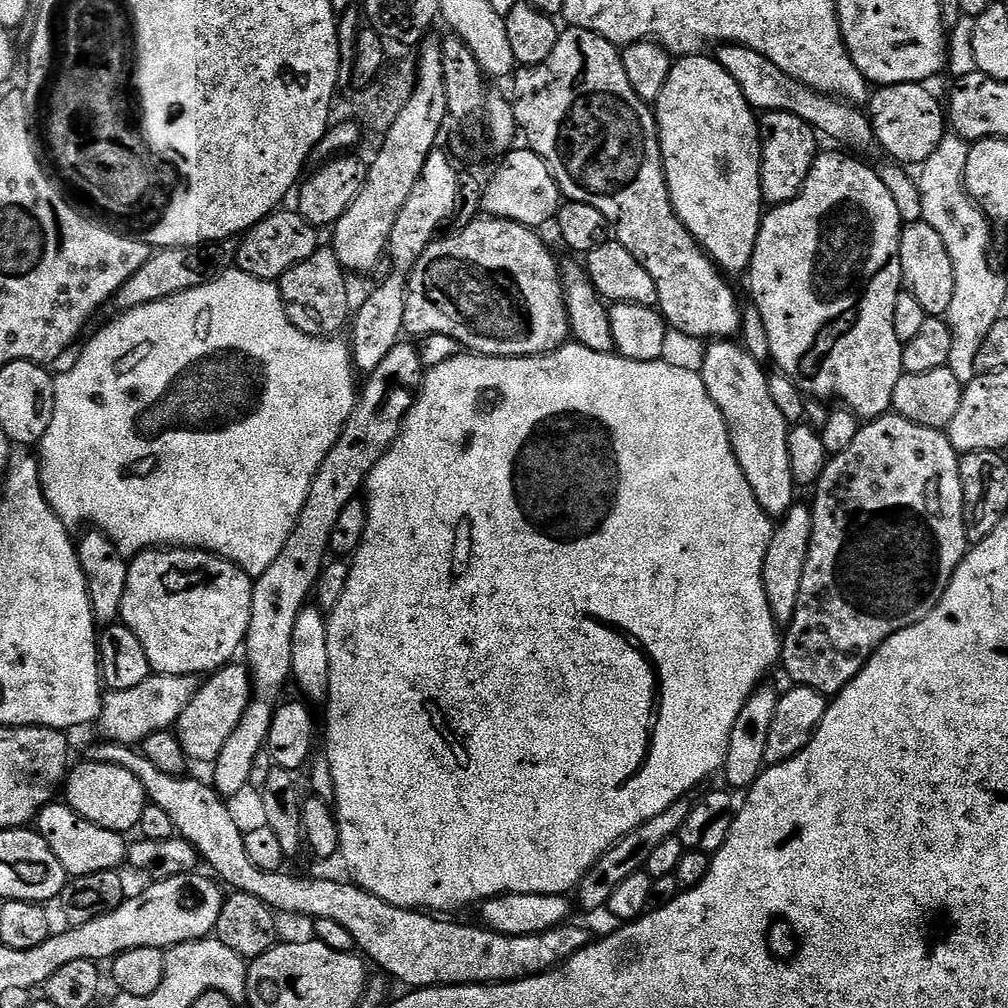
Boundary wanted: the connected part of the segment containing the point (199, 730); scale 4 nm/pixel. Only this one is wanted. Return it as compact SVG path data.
M229 662L216 669L207 677L208 680L199 685L190 698L186 710L174 725L174 731L185 756L189 761L205 766L211 765L222 754L222 746L226 746L226 738L234 734L234 726L242 722L242 714L246 714L246 706L252 701L252 677L243 663Z

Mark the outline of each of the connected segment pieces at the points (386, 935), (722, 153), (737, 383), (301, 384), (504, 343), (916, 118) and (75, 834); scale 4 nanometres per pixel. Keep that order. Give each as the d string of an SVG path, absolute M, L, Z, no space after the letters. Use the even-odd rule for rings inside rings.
M99 742L89 750L87 759L98 764L113 764L130 770L142 782L144 795L151 803L162 806L170 822L174 822L176 835L182 837L199 854L205 865L212 867L211 875L217 881L229 884L232 892L245 892L254 894L254 898L262 898L266 906L277 913L289 912L290 915L312 916L313 921L329 920L338 922L354 938L356 948L373 965L377 964L384 972L389 972L396 980L409 984L409 989L439 988L450 984L509 984L515 980L524 980L527 976L537 976L543 972L551 972L553 968L559 968L570 957L578 954L590 942L590 935L580 924L565 922L557 928L551 928L538 934L529 936L507 936L491 932L489 928L472 924L451 924L451 919L437 918L424 910L399 908L374 894L370 894L355 882L343 884L340 880L299 880L296 876L287 876L287 871L263 872L246 858L246 842L244 832L238 829L231 818L227 803L222 799L219 792L212 787L211 783L200 780L191 780L188 774L171 776L162 774L146 757L140 755L135 747L127 744L110 744Z
M693 54L673 63L666 86L654 101L654 111L656 129L660 132L664 177L677 218L684 223L686 230L690 230L721 272L743 273L752 261L752 245L760 233L762 219L760 125L754 119L754 109L744 102L742 90L725 72L720 71L719 64L711 55Z
M727 339L709 343L705 347L708 349L704 352L704 365L699 365L698 371L714 406L718 406L726 422L738 466L742 466L742 474L746 474L746 482L750 482L758 506L762 506L767 516L779 518L798 500L798 486L790 470L790 424L770 396L769 375L760 369L763 368L761 361L755 360L739 343L732 343L736 342Z
M229 270L222 273L218 279L212 280L209 284L203 284L194 290L186 290L182 294L174 294L170 298L162 298L158 302L150 302L146 306L138 306L134 310L117 315L115 318L117 320L110 321L81 350L80 357L76 360L76 365L69 372L64 372L61 376L57 375L55 377L54 418L50 418L50 430L46 430L46 434L40 439L38 445L40 488L44 491L46 499L48 499L48 505L56 511L56 517L63 520L65 525L73 526L72 524L80 524L85 520L88 526L109 536L117 552L125 558L131 558L149 550L160 550L165 546L168 548L198 548L201 552L213 552L216 556L229 560L231 564L242 569L247 576L255 578L266 574L266 570L270 570L270 565L273 564L274 558L278 558L278 554L282 554L282 546L286 546L286 538L290 538L292 527L298 522L298 514L302 514L302 506L306 506L306 494L310 494L310 486L314 482L314 474L318 474L318 466L322 466L326 454L330 454L334 442L338 442L338 438L342 434L342 430L346 426L346 422L356 405L358 399L358 380L356 384L356 379L358 379L358 376L354 371L349 345L345 341L343 344L340 338L311 336L308 344L312 344L312 348L292 348L292 344L304 344L304 340L300 340L302 330L298 330L298 326L294 326L290 322L288 308L284 303L284 299L280 297L279 287L271 280L254 278L250 274L239 270Z
M477 218L452 236L437 238L432 245L418 258L412 275L408 277L408 297L406 298L406 314L404 330L409 337L423 338L434 334L446 334L446 338L454 338L461 349L478 356L544 356L569 343L568 315L564 301L564 287L560 281L560 264L552 257L552 252L539 240L537 233L531 228L516 224L513 220L497 220L495 218Z
M885 84L877 87L871 93L866 104L866 115L872 121L872 134L877 145L884 147L884 152L895 163L901 166L915 164L921 166L934 153L938 144L942 142L946 133L946 112L936 101L936 96L931 92L931 87L924 84Z
M53 802L41 808L34 821L35 831L54 850L54 858L62 862L69 877L98 874L99 872L115 872L125 863L130 847L129 841L121 833L106 830L86 818L82 818L67 803Z

